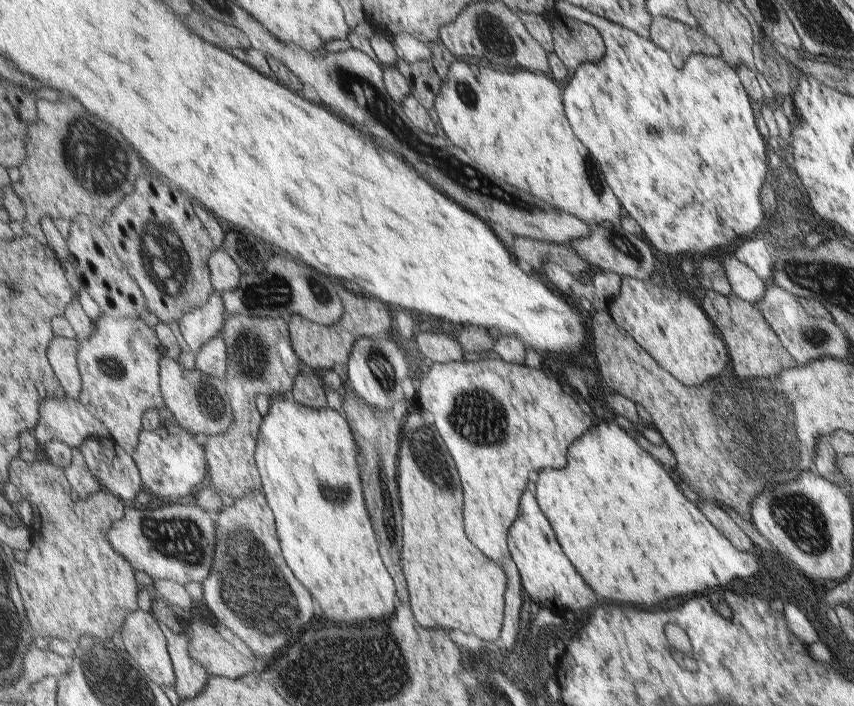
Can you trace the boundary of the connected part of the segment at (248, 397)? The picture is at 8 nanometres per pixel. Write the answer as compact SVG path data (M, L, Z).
M230 314L221 335L225 335L229 351L230 363L225 382L236 420L226 433L207 438L208 484L235 500L263 488L256 452L265 416L257 410L257 396L287 396L287 392L293 392L296 378L305 367L292 346L288 319Z

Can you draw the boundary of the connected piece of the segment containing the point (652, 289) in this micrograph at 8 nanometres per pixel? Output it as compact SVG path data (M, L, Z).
M621 277L619 294L614 299L610 299L607 312L619 328L645 348L646 353L658 363L659 367L673 375L673 378L683 386L700 387L706 381L724 374L725 366L727 366L727 352L717 330L711 326L705 314L689 298L681 296L668 283L663 286L650 279L642 281Z

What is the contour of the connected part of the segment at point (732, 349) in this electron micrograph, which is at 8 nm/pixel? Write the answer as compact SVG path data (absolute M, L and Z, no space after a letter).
M707 289L701 306L710 315L711 322L719 327L720 333L725 335L727 350L731 355L731 369L739 378L758 376L775 380L783 369L797 367L796 360L783 348L776 334L752 303L745 302L732 292L723 296Z

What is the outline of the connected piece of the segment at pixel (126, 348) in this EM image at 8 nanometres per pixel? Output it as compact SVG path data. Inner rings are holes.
M103 312L95 322L94 333L81 342L78 361L85 389L80 401L133 456L140 443L145 410L167 406L159 368L161 354L165 354L161 339L143 318L116 319Z

